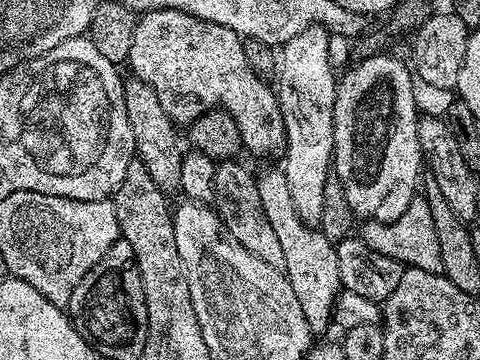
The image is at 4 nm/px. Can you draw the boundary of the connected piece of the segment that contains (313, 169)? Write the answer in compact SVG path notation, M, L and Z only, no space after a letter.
M315 26L311 29L303 29L299 37L291 37L291 41L287 41L280 48L279 66L275 74L275 83L276 81L278 83L275 87L277 100L285 122L283 170L287 177L287 190L291 192L291 201L294 202L299 217L303 217L303 221L310 225L320 224L325 200L325 186L331 177L333 166L333 110L339 79L327 57L329 36L329 32L324 27Z

